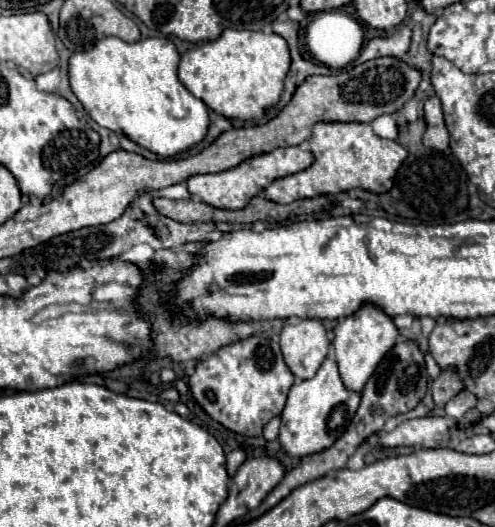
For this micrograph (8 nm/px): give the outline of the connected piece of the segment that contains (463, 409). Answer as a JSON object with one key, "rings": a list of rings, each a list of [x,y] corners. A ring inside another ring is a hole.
{"rings":[[[462,391],[460,395],[456,395],[446,403],[444,411],[448,417],[462,419],[468,411],[476,411],[476,395],[472,395],[470,391]]]}

